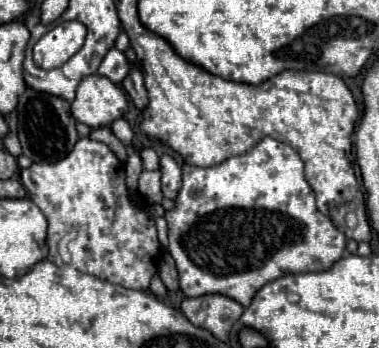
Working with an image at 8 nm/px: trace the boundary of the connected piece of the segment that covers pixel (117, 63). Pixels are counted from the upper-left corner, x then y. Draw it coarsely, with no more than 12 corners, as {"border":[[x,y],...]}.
{"border":[[113,47],[103,57],[97,75],[121,83],[129,65]]}

